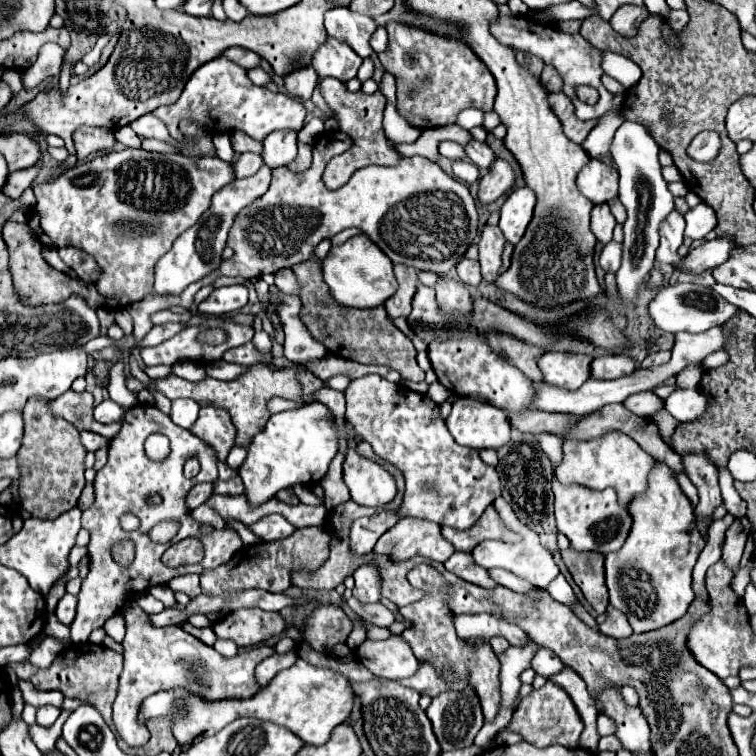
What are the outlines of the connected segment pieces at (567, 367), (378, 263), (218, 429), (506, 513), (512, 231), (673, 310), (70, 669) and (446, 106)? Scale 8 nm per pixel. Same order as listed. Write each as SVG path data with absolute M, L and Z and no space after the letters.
M545 352L539 358L539 368L543 372L543 382L551 386L563 386L565 390L577 390L589 380L591 370L589 356L567 354L567 352Z
M365 234L349 238L345 244L333 246L331 252L321 260L323 282L329 286L335 302L351 308L375 308L381 306L397 290L391 260L375 246Z
M213 406L201 408L199 418L191 426L191 432L205 444L209 444L217 452L219 460L225 460L229 450L235 446L237 430L229 420L227 410L223 408L213 408Z
M499 496L495 502L493 502L493 508L497 510L499 518L503 520L503 524L511 530L511 532L517 532L521 536L521 540L517 544L503 544L501 540L483 540L475 546L475 550L471 552L473 560L483 566L483 568L503 568L503 570L509 570L525 580L529 580L533 586L539 586L539 588L547 588L549 582L559 574L559 568L557 564L553 562L553 556L547 548L543 548L539 544L539 536L525 524L519 522L519 518L515 516L515 512L511 510L511 506L507 506L507 502Z
M527 186L513 190L507 196L505 204L501 206L501 220L499 220L499 228L507 242L517 244L521 240L525 228L533 218L533 208L535 208L535 194Z
M695 282L665 286L649 302L649 316L655 322L655 326L659 326L665 332L673 332L673 334L675 332L697 332L697 334L707 332L709 328L721 326L723 322L727 322L735 312L737 308L731 306L725 298L719 298L715 290L703 284L695 284Z
M85 642L85 644L69 646L69 650L61 652L55 658L53 666L47 668L47 670L39 670L39 668L31 666L29 662L11 664L11 668L15 670L15 674L19 678L33 682L33 686L37 690L59 690L67 698L77 698L77 700L85 700L85 702L93 704L101 712L107 726L113 730L111 706L113 706L115 700L115 686L117 686L119 676L123 671L123 656L121 654L117 654L117 652L113 652L105 646Z
M387 22L387 34L389 44L387 50L379 54L379 60L387 72L391 72L397 78L397 112L415 128L427 130L427 128L439 128L439 126L451 126L455 124L455 118L465 108L479 108L483 112L493 110L495 102L495 80L493 74L475 58L475 52L469 46L463 46L459 38L445 38L431 34L423 28L409 26L405 22Z

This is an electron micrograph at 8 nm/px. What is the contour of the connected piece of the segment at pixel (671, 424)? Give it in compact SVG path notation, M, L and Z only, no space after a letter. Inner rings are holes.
M665 406L652 418L658 425L660 435L664 438L672 436L677 420L665 409Z

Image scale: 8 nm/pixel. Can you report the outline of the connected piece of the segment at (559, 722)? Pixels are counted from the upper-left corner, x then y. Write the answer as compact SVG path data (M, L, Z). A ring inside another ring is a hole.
M547 682L543 688L533 690L529 696L525 696L519 706L513 712L511 722L507 724L509 732L517 732L527 740L529 744L543 748L551 744L561 744L565 748L577 748L579 736L583 732L583 722L579 718L579 712L575 710L575 704L571 702L569 694L563 692L561 686L555 686L555 682Z

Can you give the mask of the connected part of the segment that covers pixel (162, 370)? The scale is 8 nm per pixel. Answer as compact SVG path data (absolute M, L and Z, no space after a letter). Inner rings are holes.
M149 366L145 368L145 374L151 378L151 380L159 380L159 378L167 378L167 376L173 376L173 370L171 366Z

